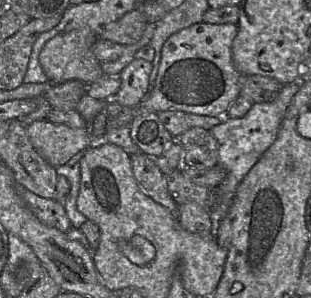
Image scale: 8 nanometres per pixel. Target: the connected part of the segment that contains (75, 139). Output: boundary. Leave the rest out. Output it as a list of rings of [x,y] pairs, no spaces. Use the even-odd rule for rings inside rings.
[[[37,120],[27,125],[26,132],[35,150],[53,167],[66,164],[81,150],[108,142],[106,134],[93,138],[92,124],[87,129],[77,129],[48,120]]]

